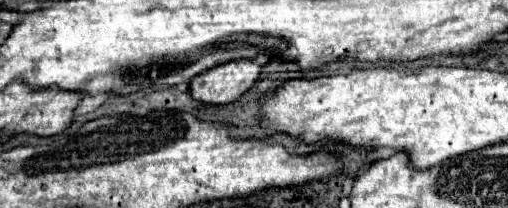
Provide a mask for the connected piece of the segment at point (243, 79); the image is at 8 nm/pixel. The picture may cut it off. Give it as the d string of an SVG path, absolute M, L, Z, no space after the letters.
M253 60L225 62L193 78L191 96L207 104L231 104L255 84L259 74L261 66Z

